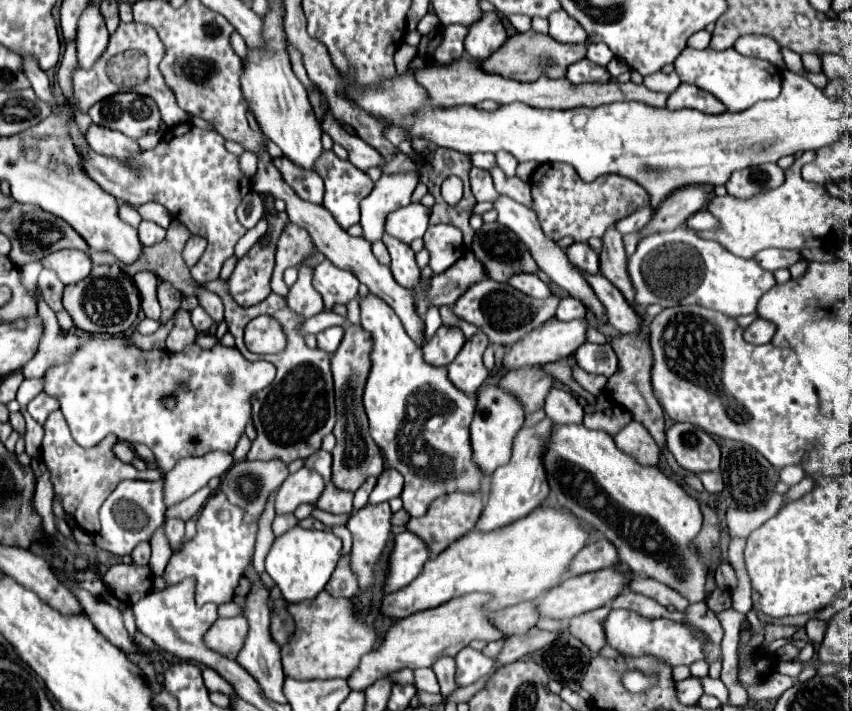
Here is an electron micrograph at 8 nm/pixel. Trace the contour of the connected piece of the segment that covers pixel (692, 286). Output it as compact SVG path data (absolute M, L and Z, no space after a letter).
M686 223L674 231L646 235L628 261L628 273L636 287L636 303L642 307L658 303L662 307L702 305L728 317L750 315L764 293L774 285L774 273L762 269L754 259L740 259L724 251L716 241L700 239Z

